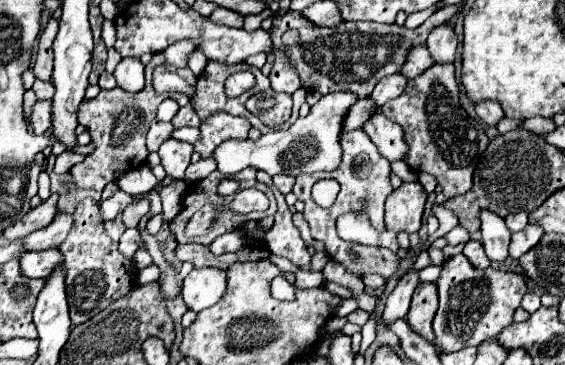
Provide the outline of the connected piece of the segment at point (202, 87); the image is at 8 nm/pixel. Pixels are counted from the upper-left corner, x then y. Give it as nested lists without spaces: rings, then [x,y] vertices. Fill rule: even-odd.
[[[208,62],[206,68],[204,68],[204,72],[198,76],[198,92],[196,92],[196,98],[194,98],[196,112],[198,112],[200,118],[206,118],[208,114],[218,112],[218,110],[228,112],[232,116],[242,116],[242,118],[250,120],[250,124],[254,128],[258,128],[262,134],[266,134],[270,131],[270,128],[264,126],[254,114],[250,114],[246,110],[244,102],[250,96],[258,92],[264,92],[268,88],[270,88],[268,77],[262,74],[260,69],[248,65],[246,62],[240,62],[236,66],[224,66],[222,62]],[[244,70],[254,74],[256,84],[246,94],[240,94],[238,98],[226,98],[226,94],[224,94],[224,82],[226,82],[226,78],[231,74]]]

